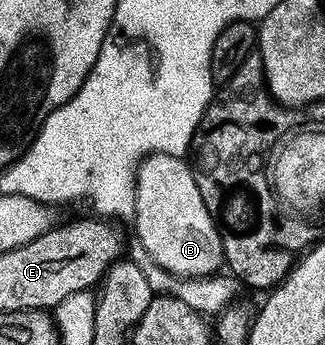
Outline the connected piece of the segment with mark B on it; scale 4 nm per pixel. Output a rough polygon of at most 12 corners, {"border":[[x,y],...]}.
{"border":[[141,160],[133,222],[161,268],[201,278],[222,239],[192,166]]}

